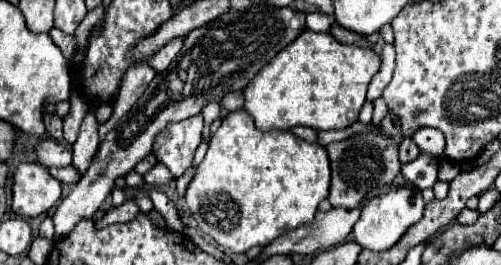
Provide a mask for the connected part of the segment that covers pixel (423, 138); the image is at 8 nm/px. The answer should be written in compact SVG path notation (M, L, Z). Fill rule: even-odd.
M422 127L420 131L412 133L412 141L418 145L418 149L422 153L430 153L439 157L444 154L445 137L440 131L436 131L436 129Z

